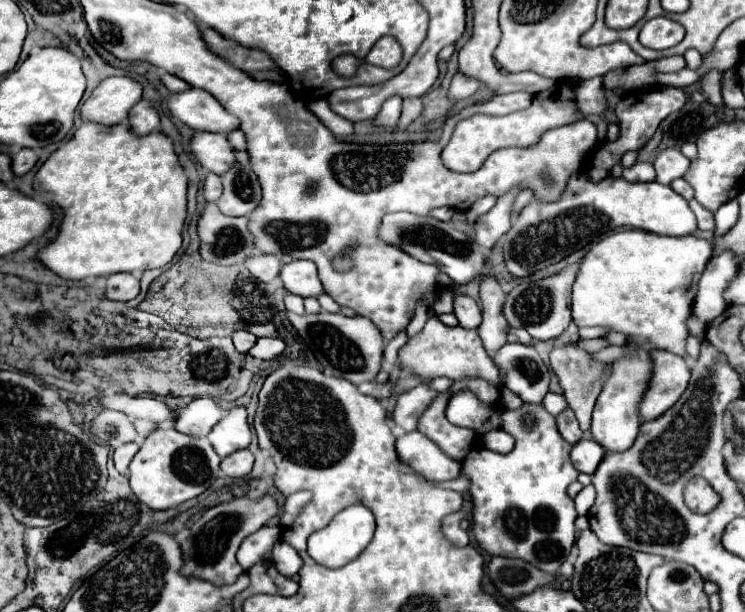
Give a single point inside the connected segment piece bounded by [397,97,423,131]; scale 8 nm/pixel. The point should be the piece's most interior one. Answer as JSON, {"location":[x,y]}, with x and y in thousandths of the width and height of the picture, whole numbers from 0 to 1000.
{"location":[554,175]}

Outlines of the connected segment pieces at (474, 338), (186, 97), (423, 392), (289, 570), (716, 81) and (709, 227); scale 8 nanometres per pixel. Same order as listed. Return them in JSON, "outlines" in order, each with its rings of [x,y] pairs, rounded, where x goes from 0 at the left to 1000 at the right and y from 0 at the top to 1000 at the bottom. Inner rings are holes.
{"outlines":[[[[584,515],[576,518],[570,538],[560,551],[549,554],[544,560],[544,567],[538,567],[536,593],[541,593],[541,600],[546,606],[560,609],[568,619],[603,616],[608,623],[616,623],[616,619],[643,616],[643,619],[662,626],[664,632],[675,632],[670,619],[670,605],[651,578],[651,570],[646,564],[646,554],[643,554],[640,541],[638,538],[621,538],[616,531],[613,534],[600,534]]],[[[264,142],[230,152],[224,175],[232,191],[238,191],[262,214],[307,217],[321,208],[321,198],[310,185],[299,181],[297,168],[289,165],[286,155]]],[[[560,629],[557,636],[538,642],[533,649],[533,662],[528,672],[528,688],[541,698],[544,704],[557,704],[562,678],[573,668],[573,662],[589,645],[589,639],[579,636],[576,629]]],[[[372,884],[366,894],[366,920],[372,926],[372,933],[383,943],[393,943],[399,940],[399,933],[404,930],[404,910],[399,907],[399,900],[385,891],[383,884]]],[[[957,113],[952,116],[942,129],[941,144],[949,155],[949,165],[960,175],[970,175],[970,158],[968,158],[968,132],[970,132],[970,116]]],[[[933,325],[925,328],[925,338],[930,342],[930,348],[936,351],[936,361],[938,361],[938,374],[944,377],[960,377],[960,358],[957,358],[957,348],[949,345],[941,332],[936,332]]]]}

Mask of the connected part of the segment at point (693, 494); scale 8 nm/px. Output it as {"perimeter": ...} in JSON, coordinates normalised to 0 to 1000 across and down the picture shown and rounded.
{"perimeter":[[[933,779],[922,789],[919,796],[919,822],[928,835],[933,838],[949,838],[957,835],[965,825],[965,809],[960,809],[957,796],[944,783],[944,779]]]}

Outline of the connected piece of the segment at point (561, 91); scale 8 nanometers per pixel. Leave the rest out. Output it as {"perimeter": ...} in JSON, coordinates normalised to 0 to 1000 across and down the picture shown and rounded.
{"perimeter":[[[748,132],[734,149],[726,149],[718,155],[710,178],[681,188],[681,191],[656,191],[656,188],[635,188],[630,194],[621,194],[603,237],[595,243],[595,266],[605,279],[640,279],[648,263],[656,257],[659,247],[670,240],[715,240],[726,221],[737,211],[764,204],[769,198],[783,194],[783,188],[774,181],[774,162],[772,162],[772,132]]]}

